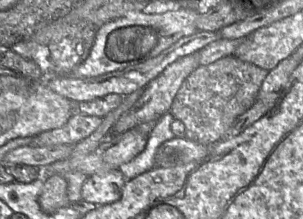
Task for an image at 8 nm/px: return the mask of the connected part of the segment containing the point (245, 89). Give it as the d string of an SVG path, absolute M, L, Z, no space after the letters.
M233 55L199 66L183 81L169 112L174 120L184 124L185 138L203 145L212 145L223 139L235 121L254 105L268 73Z

